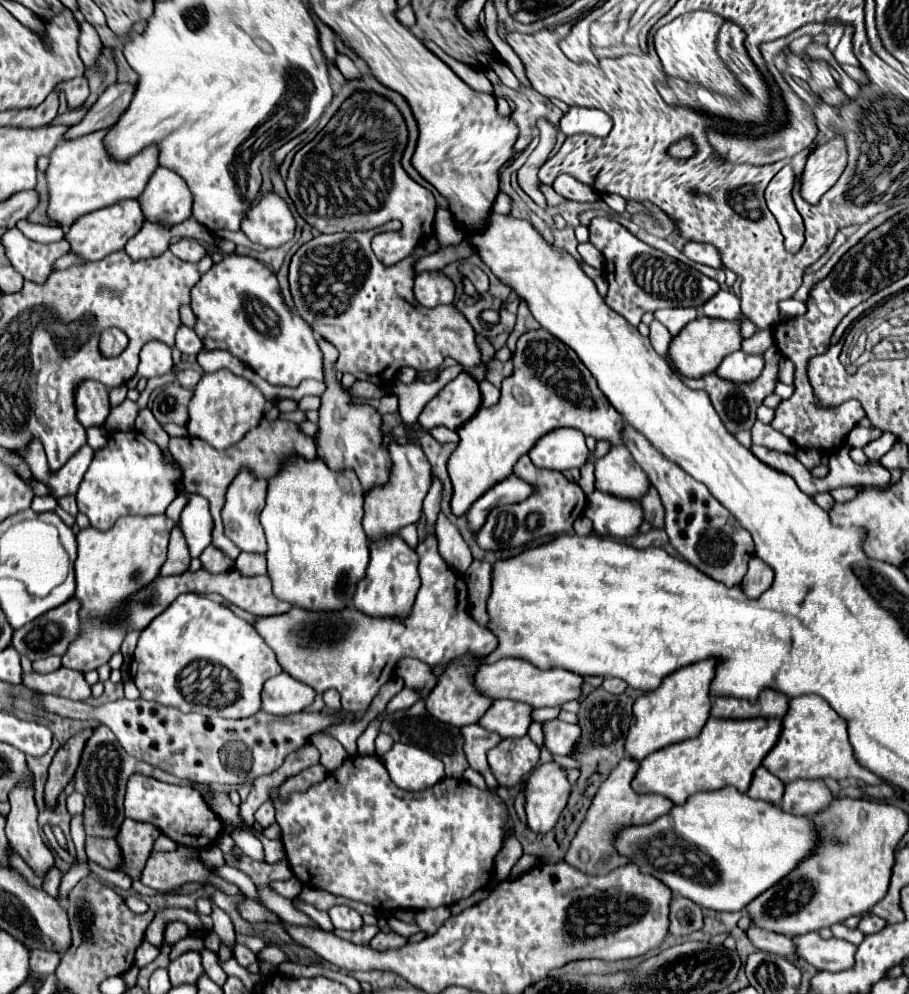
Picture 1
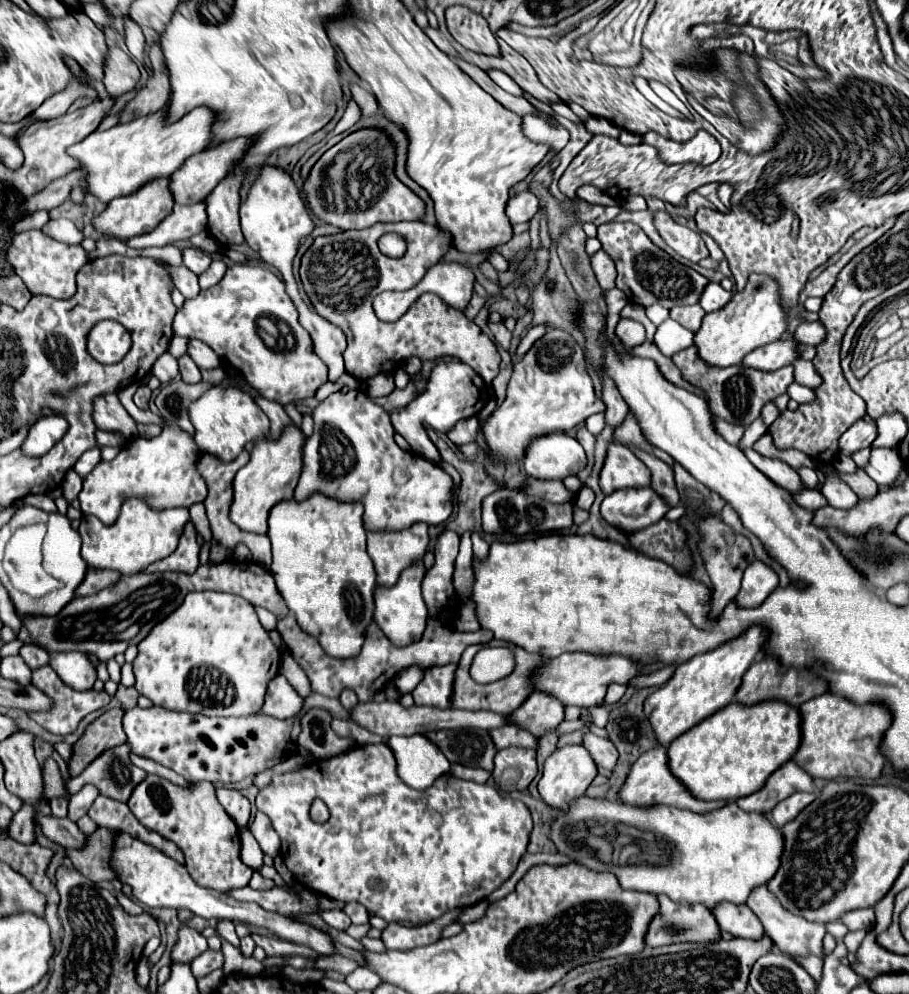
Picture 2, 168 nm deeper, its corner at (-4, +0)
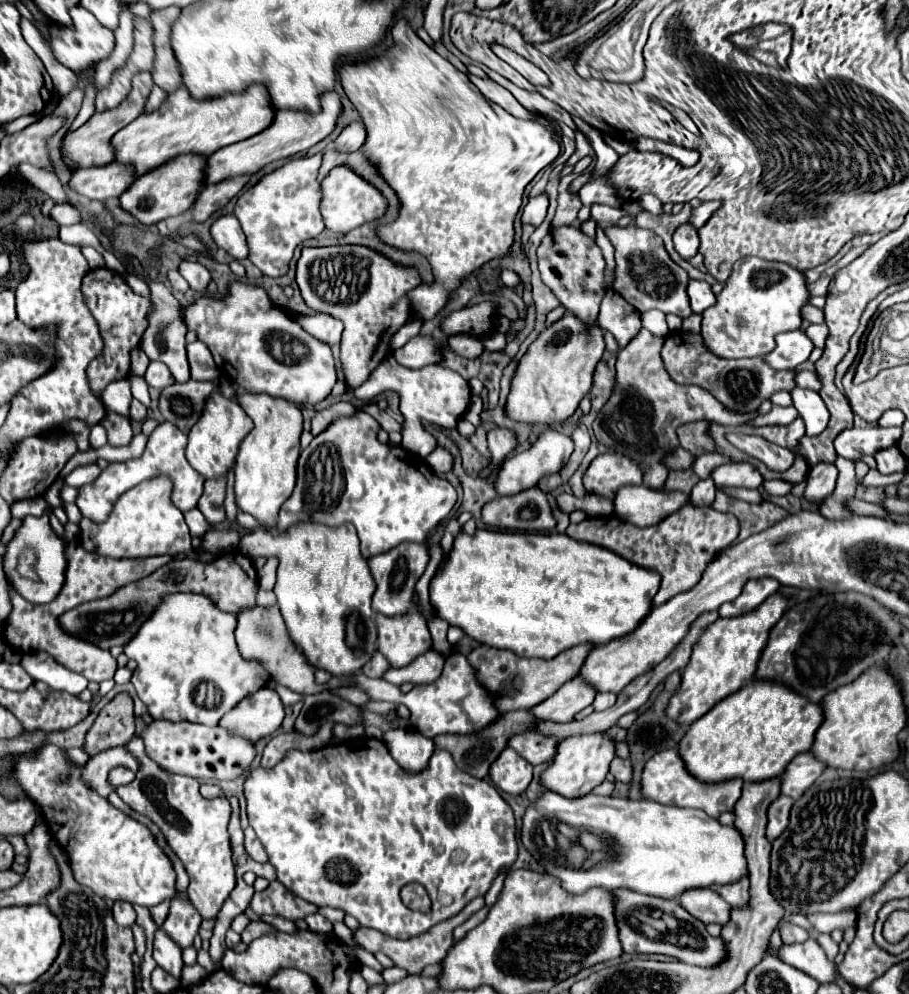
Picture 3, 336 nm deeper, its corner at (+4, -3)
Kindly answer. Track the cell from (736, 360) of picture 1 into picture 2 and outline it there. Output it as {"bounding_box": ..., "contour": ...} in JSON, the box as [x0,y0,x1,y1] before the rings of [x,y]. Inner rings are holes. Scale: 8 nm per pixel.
{"bounding_box":[743,335,799,371],"contour":[[[791,335],[785,341],[775,341],[775,343],[769,343],[765,347],[751,351],[743,359],[743,365],[759,369],[759,371],[775,371],[785,365],[791,365],[799,357],[797,347],[799,347],[799,341]]]}

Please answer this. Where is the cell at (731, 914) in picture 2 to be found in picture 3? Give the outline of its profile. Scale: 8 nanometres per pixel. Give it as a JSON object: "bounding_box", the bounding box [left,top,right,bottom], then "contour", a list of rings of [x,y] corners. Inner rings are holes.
{"bounding_box":[681,890,731,926],"contour":[[[689,890],[689,894],[681,894],[681,904],[685,906],[685,910],[689,910],[689,914],[693,914],[703,924],[721,924],[721,926],[725,926],[731,918],[731,906],[715,890]]]}

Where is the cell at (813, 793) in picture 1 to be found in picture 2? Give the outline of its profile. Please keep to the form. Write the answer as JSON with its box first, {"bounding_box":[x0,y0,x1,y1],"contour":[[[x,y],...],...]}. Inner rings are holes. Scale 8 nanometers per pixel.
{"bounding_box":[771,793,817,827],"contour":[[[793,793],[791,797],[787,797],[785,801],[777,803],[775,809],[771,811],[771,821],[777,825],[777,827],[783,827],[785,823],[789,823],[793,817],[799,815],[799,811],[803,811],[817,795],[815,793]]]}

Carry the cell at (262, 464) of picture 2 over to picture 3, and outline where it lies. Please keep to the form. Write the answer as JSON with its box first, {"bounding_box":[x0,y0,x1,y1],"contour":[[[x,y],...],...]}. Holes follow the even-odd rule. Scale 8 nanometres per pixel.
{"bounding_box":[235,392,303,534],"contour":[[[241,392],[237,402],[255,422],[255,428],[239,446],[235,462],[235,504],[241,512],[251,514],[259,526],[271,534],[277,532],[277,512],[289,498],[295,486],[295,468],[299,458],[299,436],[303,430],[303,418],[293,402],[269,398],[267,394]]]}

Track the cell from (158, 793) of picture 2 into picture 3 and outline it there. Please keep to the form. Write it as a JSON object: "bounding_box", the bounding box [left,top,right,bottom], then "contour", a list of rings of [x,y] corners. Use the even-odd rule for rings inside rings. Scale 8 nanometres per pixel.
{"bounding_box":[117,736,237,918],"contour":[[[137,736],[127,744],[127,748],[131,754],[139,758],[141,768],[135,774],[137,778],[131,784],[117,788],[117,794],[135,812],[155,822],[163,832],[171,850],[181,858],[191,880],[187,894],[191,904],[197,908],[197,912],[203,918],[217,916],[217,912],[221,910],[223,902],[229,898],[237,882],[235,866],[231,858],[231,846],[229,846],[229,832],[227,832],[227,824],[231,816],[229,800],[227,798],[205,800],[199,794],[197,780],[161,770],[153,760],[145,756],[143,742]]]}

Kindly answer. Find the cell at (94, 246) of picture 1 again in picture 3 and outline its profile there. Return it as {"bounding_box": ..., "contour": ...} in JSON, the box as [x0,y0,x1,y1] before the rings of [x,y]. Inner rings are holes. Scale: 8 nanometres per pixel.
{"bounding_box":[119,154,205,226],"contour":[[[185,154],[181,158],[173,158],[173,162],[167,162],[165,166],[159,166],[157,170],[151,170],[149,174],[137,178],[119,196],[121,208],[133,214],[145,226],[153,226],[169,216],[179,216],[191,208],[193,198],[203,188],[203,168],[205,168],[205,156]]]}

